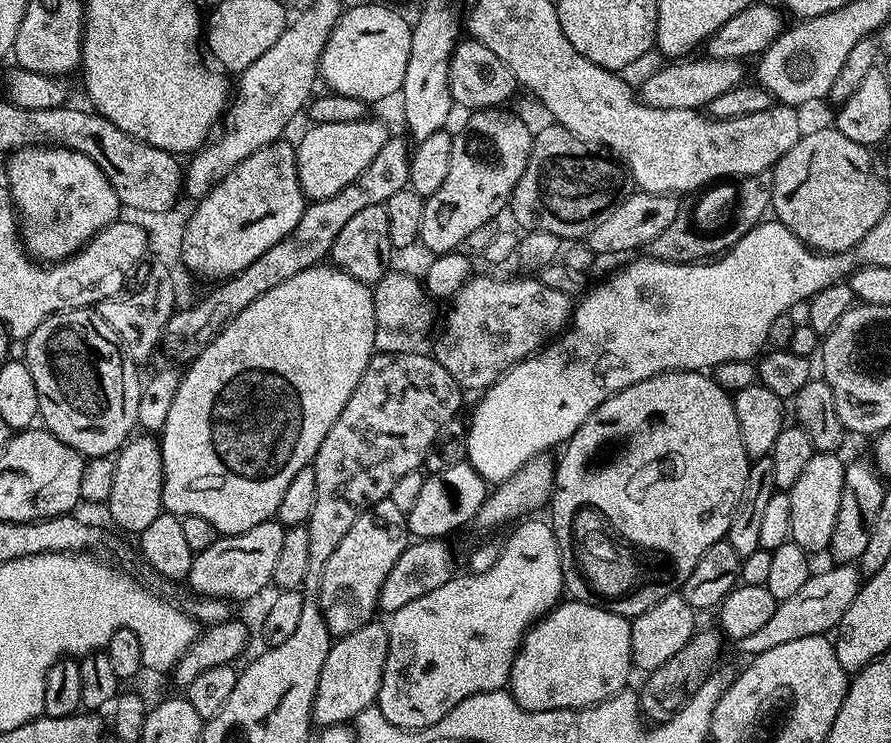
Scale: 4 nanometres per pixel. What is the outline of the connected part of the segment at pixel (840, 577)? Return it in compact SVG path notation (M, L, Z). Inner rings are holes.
M835 565L832 570L826 570L818 574L813 573L807 580L806 584L798 590L797 594L786 600L777 603L772 621L772 638L789 638L790 641L795 638L812 637L827 633L832 627L837 627L840 618L846 609L849 608L850 602L856 597L860 585L859 571L853 565Z

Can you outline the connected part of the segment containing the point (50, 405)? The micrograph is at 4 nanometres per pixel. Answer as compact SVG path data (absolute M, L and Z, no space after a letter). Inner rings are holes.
M85 306L61 310L47 316L29 334L23 348L22 359L30 370L30 378L34 378L34 390L38 390L39 419L46 431L54 434L58 442L66 442L66 446L85 458L119 453L133 435L132 427L141 419L138 402L142 376L140 380L136 373L139 372L137 365L124 355L119 338L114 330L110 330L110 326L106 326L99 311Z

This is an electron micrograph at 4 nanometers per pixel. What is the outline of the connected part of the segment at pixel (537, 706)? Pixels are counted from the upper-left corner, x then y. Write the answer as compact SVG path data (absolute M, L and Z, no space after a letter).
M572 600L554 608L550 618L542 626L535 627L521 645L512 663L512 673L508 675L507 687L512 697L527 712L553 712L563 708L582 708L586 702L598 705L618 692L625 691L628 671L633 671L630 634L632 625L629 617L619 616L606 610L599 603L579 604Z

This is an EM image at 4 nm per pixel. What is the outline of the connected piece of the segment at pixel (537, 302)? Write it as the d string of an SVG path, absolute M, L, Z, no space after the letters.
M475 276L455 295L456 305L440 338L438 359L461 389L487 390L514 365L557 339L569 327L574 304L569 296L550 290L538 278L499 284L488 276Z

